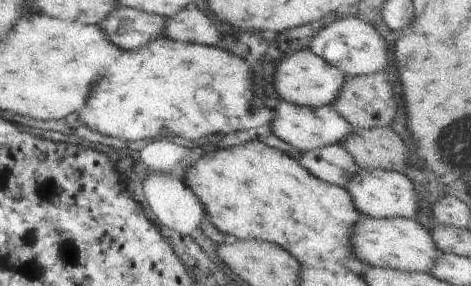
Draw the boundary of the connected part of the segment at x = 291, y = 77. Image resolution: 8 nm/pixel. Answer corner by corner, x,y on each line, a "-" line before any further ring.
301,49
293,54
283,56
277,62
275,70
275,91
282,101
311,109
333,104
339,96
341,86
345,84
346,75
336,67
330,66
324,59
313,54
310,49

